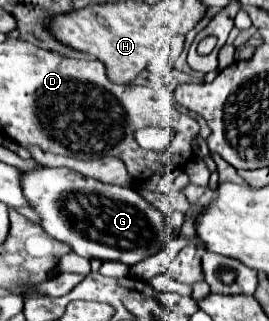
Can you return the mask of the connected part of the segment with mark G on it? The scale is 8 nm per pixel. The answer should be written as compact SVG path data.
M49 166L21 170L19 180L23 196L41 218L41 228L53 238L67 242L83 258L117 260L133 266L161 252L169 242L165 214L143 200L133 188L103 184L69 168Z

